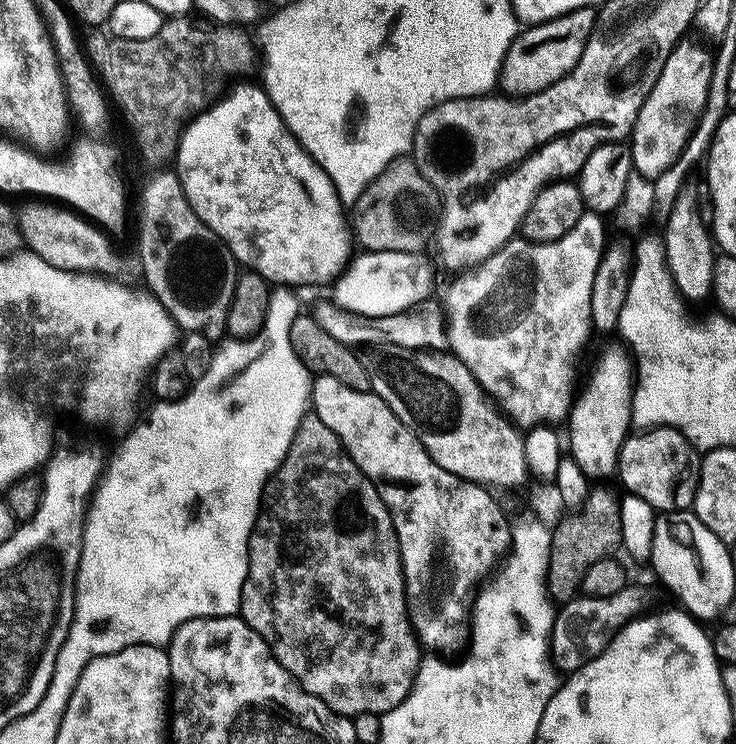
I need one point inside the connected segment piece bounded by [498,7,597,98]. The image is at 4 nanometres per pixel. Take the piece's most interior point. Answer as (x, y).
(542, 54)

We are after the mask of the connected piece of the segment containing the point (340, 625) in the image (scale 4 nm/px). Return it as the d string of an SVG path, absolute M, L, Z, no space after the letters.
M306 414L302 418L290 442L286 458L264 487L264 499L260 502L260 512L256 515L256 524L252 527L248 539L244 585L238 589L238 615L261 636L271 650L273 658L292 675L292 679L301 688L314 694L314 698L326 702L326 706L330 706L330 710L334 710L340 716L351 718L358 714L383 714L394 710L394 706L398 706L407 698L413 682L416 681L416 672L420 669L422 659L422 646L412 631L412 623L408 620L408 603L404 597L404 571L390 510L382 502L370 478L366 478L366 474L362 474L362 470L358 470L356 463L346 454L334 430L330 430L330 426L326 426L326 422L322 422L314 414Z

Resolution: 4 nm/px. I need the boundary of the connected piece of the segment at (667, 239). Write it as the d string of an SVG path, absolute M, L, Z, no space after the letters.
M684 186L677 195L674 202L672 212L667 213L668 226L662 231L662 239L664 242L664 257L668 259L668 269L671 270L672 276L675 278L677 288L681 295L687 301L700 300L703 296L707 297L712 291L712 266L714 263L714 240L710 235L709 229L702 222L700 217L700 209L698 207L698 192L690 186Z

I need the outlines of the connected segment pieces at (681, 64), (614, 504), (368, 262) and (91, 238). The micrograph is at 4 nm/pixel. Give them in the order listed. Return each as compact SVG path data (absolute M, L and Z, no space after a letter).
M685 38L666 58L666 66L662 66L662 74L658 74L658 82L654 82L654 90L642 102L642 110L638 110L638 118L632 127L630 147L632 150L632 166L637 177L645 176L648 182L655 182L664 171L670 170L682 154L684 147L690 142L692 132L700 120L706 106L707 91L713 64L713 53L699 48L691 38Z
M593 487L579 509L580 516L572 514L569 520L551 529L552 549L549 554L547 584L555 601L575 600L580 592L582 578L586 578L586 570L590 570L594 562L609 559L615 553L612 551L621 547L623 536L620 510L621 501L618 496L604 488Z
M361 251L349 263L346 271L331 285L331 299L340 308L355 312L357 316L396 316L408 312L429 299L436 284L436 272L419 252Z
M28 202L18 212L19 239L42 262L71 272L112 274L120 264L120 256L112 249L109 237L95 223L56 202Z

